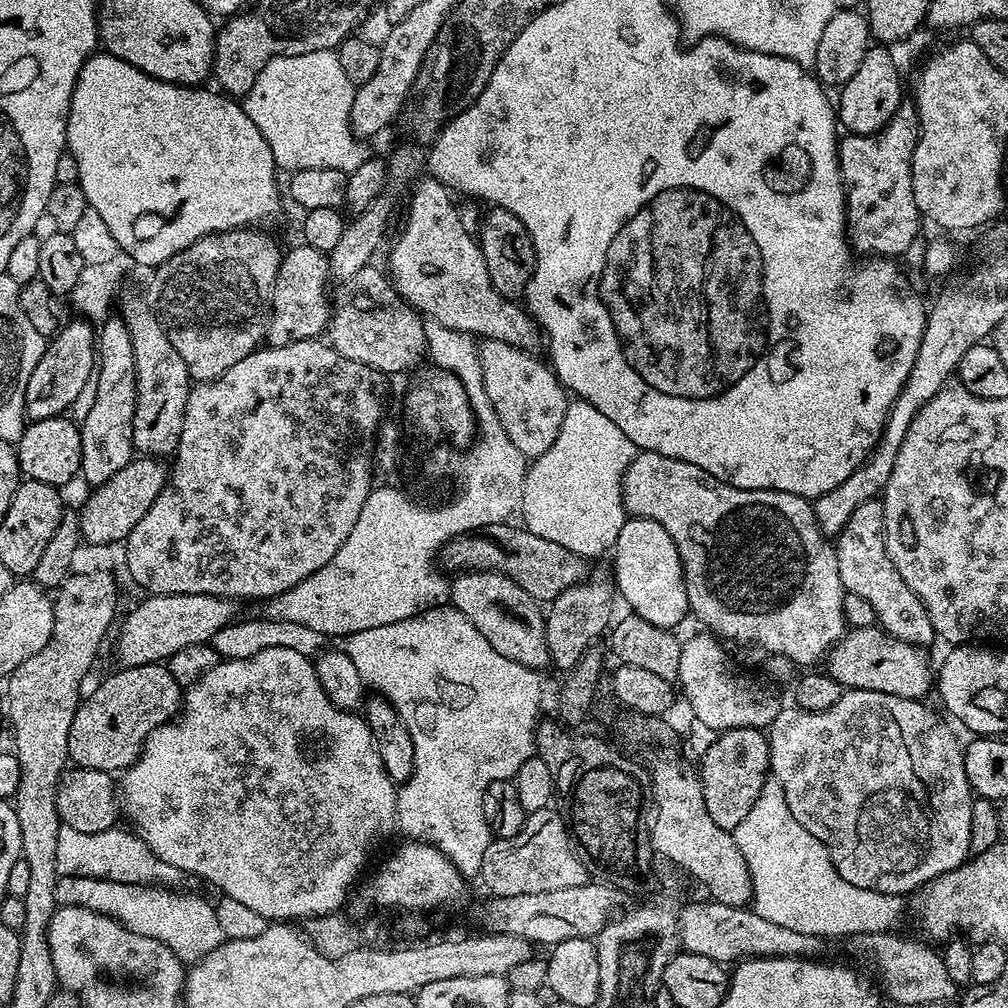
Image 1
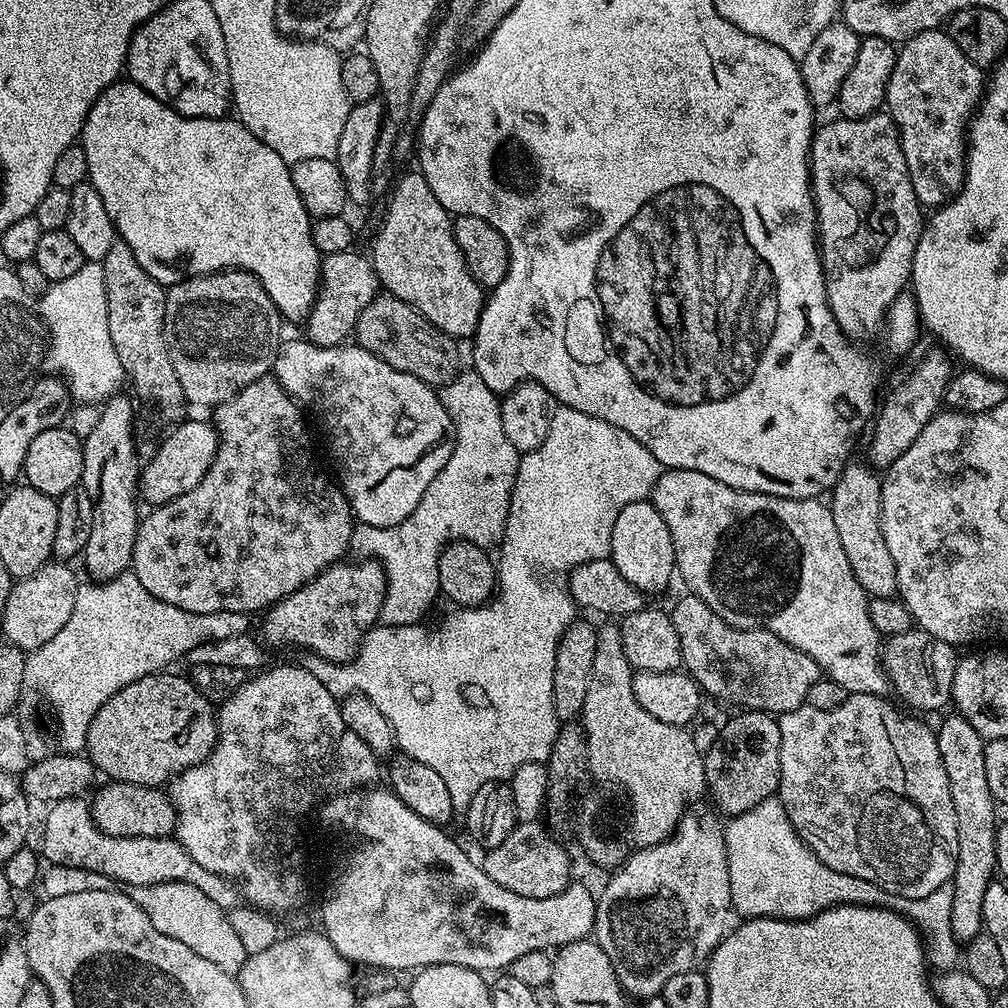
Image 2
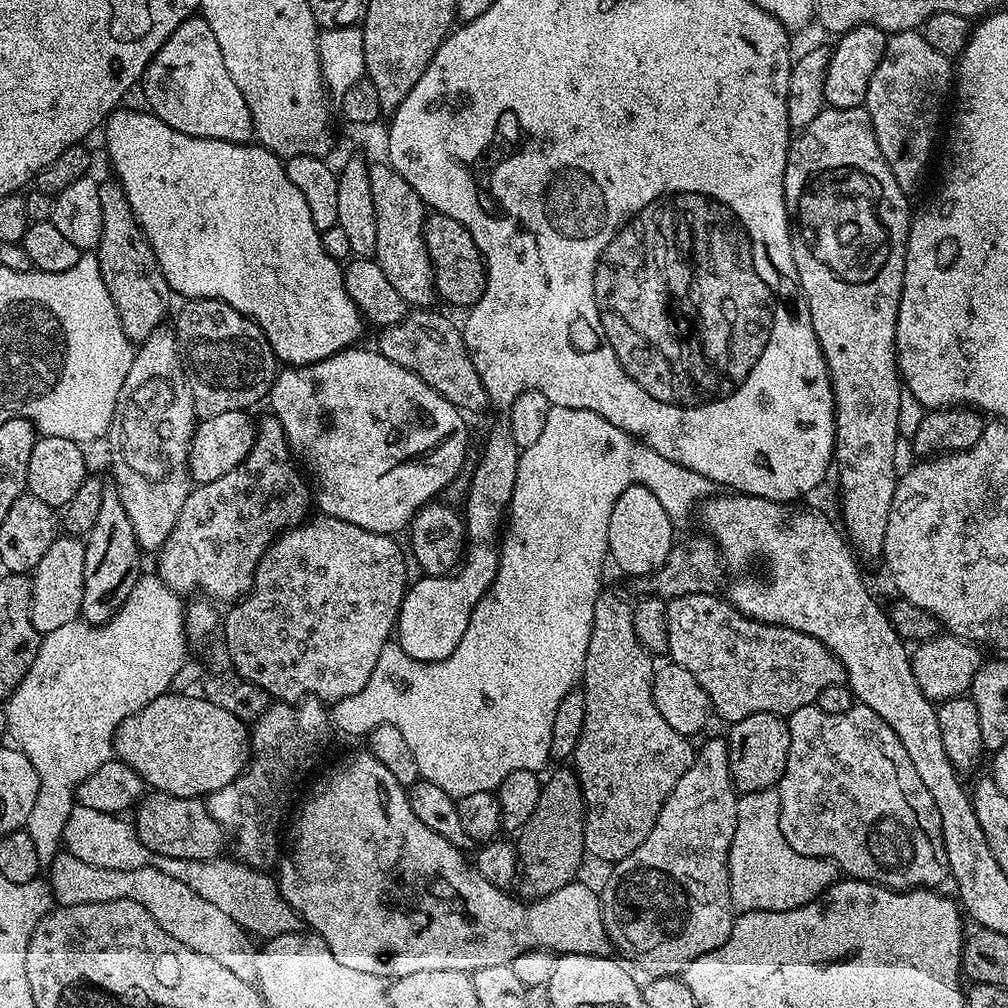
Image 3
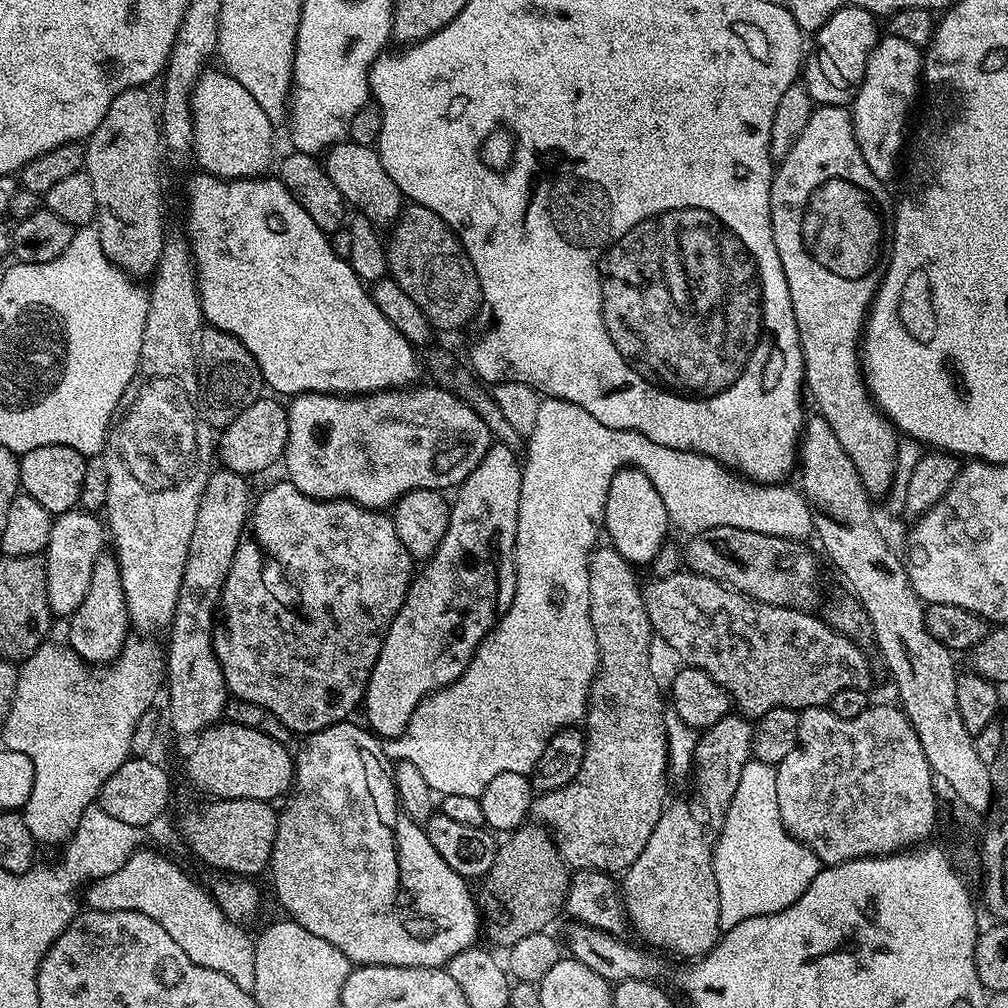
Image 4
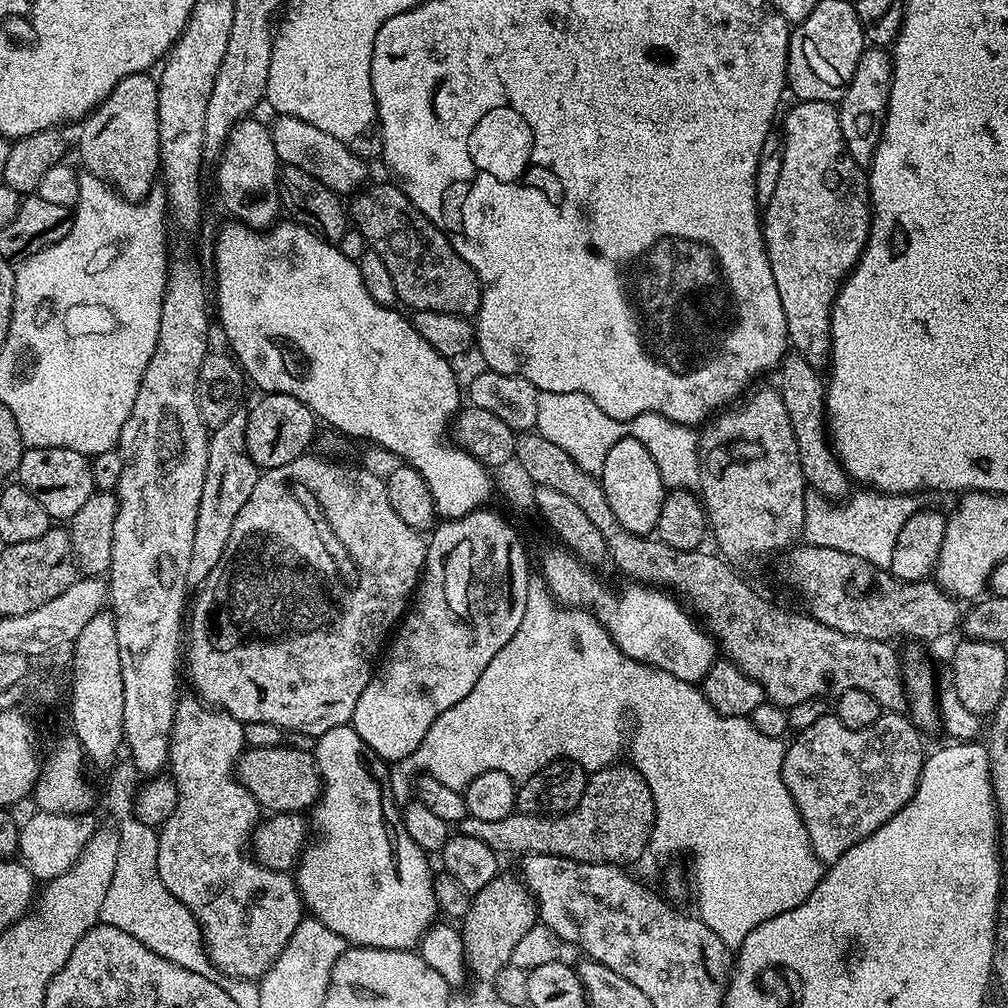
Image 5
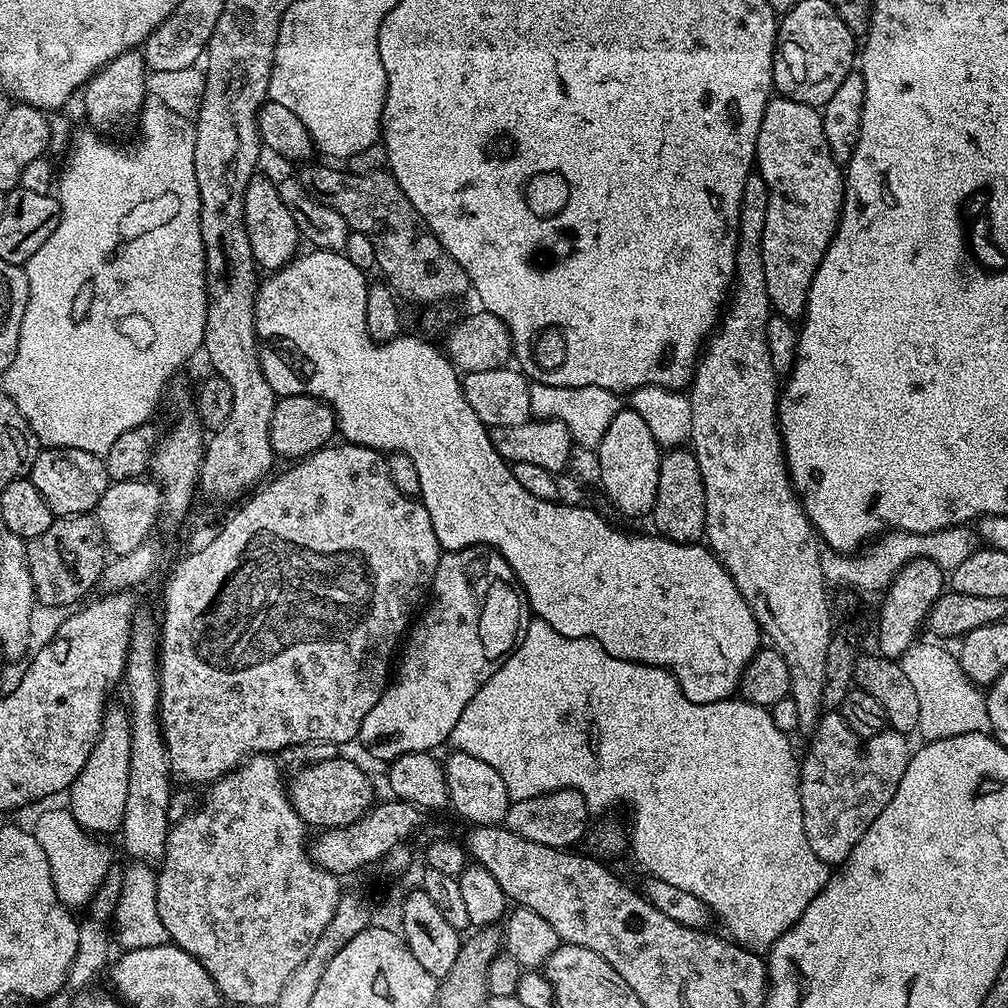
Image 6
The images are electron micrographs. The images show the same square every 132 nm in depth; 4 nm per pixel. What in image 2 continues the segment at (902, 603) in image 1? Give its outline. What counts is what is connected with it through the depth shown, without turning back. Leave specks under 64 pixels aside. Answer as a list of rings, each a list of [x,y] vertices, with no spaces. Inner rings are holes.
[[[856,463],[847,464],[838,482],[832,487],[830,507],[834,514],[834,526],[838,526],[838,539],[842,542],[842,550],[846,550],[850,570],[854,570],[854,578],[858,578],[862,590],[868,593],[869,597],[896,596],[898,589],[894,558],[890,558],[890,550],[886,550],[886,538],[882,538],[880,525],[881,477],[867,463]]]

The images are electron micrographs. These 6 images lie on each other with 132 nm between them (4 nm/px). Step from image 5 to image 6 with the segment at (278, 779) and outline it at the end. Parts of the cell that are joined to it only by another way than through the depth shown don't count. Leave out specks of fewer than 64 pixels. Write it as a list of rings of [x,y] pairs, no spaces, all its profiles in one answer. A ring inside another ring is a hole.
[[[343,758],[306,766],[287,781],[286,787],[294,810],[312,830],[345,828],[350,822],[358,822],[374,806],[371,778],[354,761]]]

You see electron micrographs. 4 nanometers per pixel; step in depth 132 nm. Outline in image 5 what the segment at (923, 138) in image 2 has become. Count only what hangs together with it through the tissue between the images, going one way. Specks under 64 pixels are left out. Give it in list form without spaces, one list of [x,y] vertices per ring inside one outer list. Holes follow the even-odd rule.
[[[880,46],[865,47],[862,58],[858,58],[854,78],[845,90],[844,97],[838,101],[842,138],[846,142],[852,160],[858,165],[867,166],[874,158],[874,150],[880,141],[880,133],[884,131],[884,118],[888,115],[891,85],[892,61],[889,53]]]

